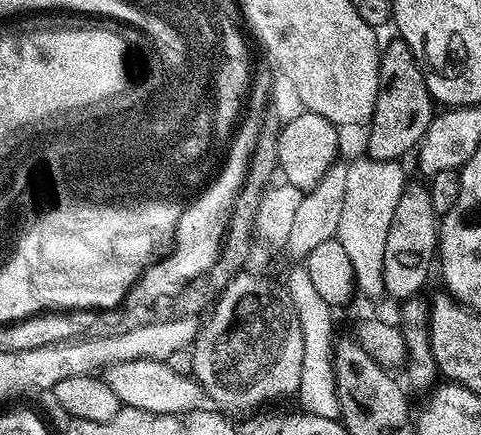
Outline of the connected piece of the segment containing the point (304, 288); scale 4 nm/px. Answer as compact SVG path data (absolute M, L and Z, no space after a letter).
M297 266L297 269L290 273L285 287L299 317L300 328L303 329L303 366L297 399L301 401L304 412L328 419L337 419L340 416L340 407L337 390L334 389L333 348L335 338L333 339L332 333L334 310L317 292L304 266Z

